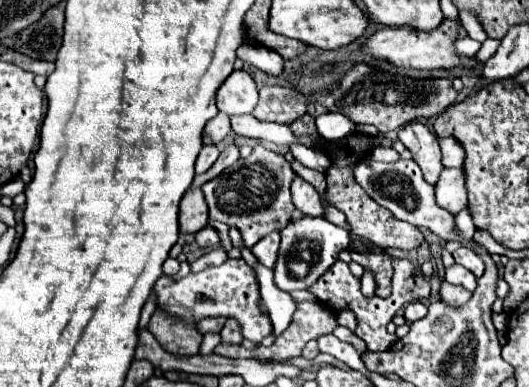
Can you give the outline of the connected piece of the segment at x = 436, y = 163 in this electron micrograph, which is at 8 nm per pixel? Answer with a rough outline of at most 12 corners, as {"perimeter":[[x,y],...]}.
{"perimeter":[[409,121],[399,141],[413,153],[425,181],[443,169],[437,135],[425,123]]}

